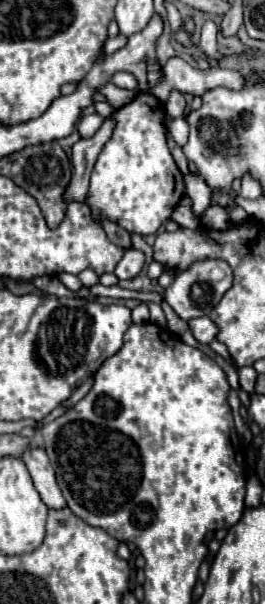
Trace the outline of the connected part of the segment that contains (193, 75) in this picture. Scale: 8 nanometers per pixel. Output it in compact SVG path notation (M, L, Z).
M171 57L163 67L163 79L151 87L151 95L157 97L161 103L167 103L171 91L185 91L191 95L203 95L215 87L227 87L233 91L241 91L245 77L233 69L211 67L209 71L193 69L181 57Z

